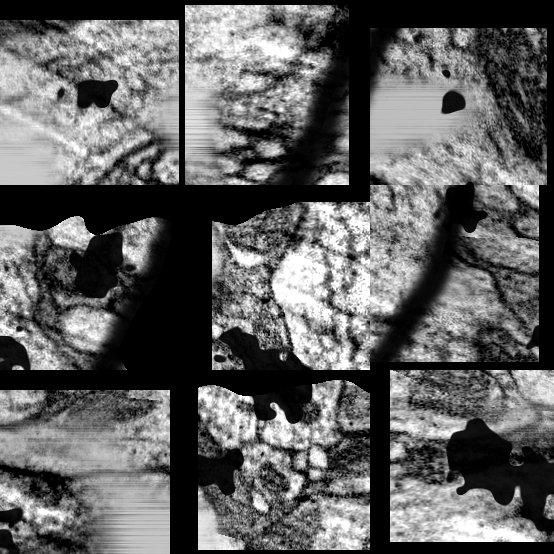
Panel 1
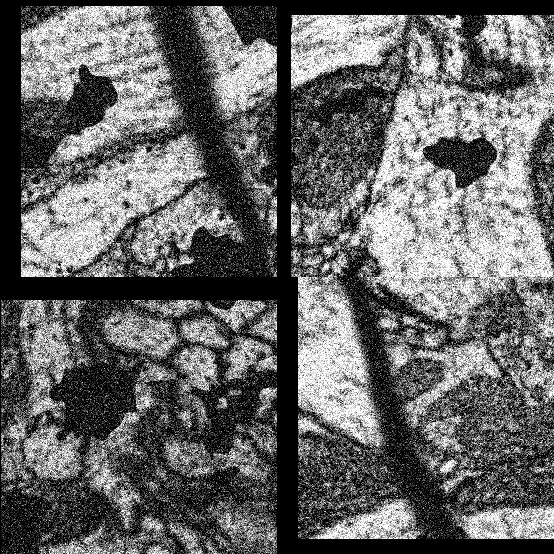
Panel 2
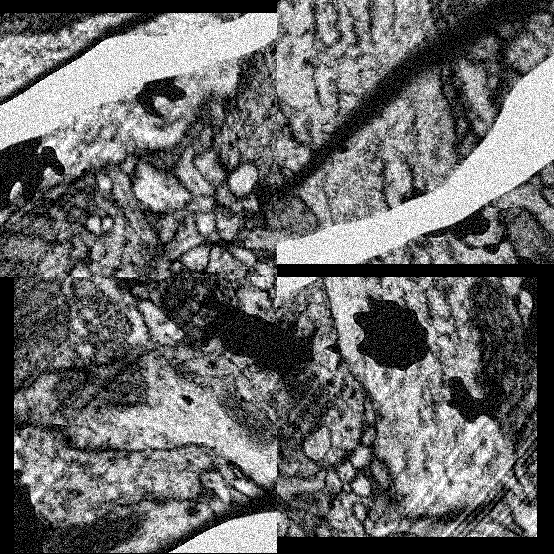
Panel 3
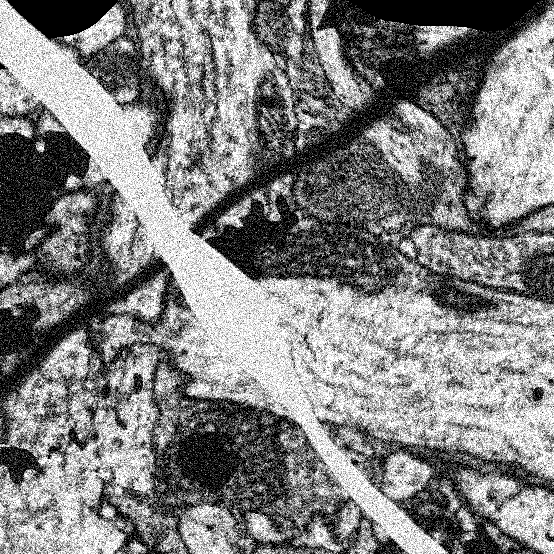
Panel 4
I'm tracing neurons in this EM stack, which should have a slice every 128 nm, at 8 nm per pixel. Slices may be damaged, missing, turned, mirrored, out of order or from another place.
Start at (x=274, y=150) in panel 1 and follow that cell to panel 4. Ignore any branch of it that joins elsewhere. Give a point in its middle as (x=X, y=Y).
(x=261, y=529)

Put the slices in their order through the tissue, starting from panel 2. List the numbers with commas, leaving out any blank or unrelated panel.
2, 4, 1, 3

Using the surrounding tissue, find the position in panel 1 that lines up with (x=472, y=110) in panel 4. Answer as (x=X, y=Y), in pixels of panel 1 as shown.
(x=234, y=514)

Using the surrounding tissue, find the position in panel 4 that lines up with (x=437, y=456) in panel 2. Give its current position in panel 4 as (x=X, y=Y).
(x=417, y=230)

